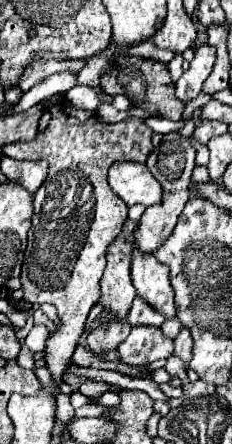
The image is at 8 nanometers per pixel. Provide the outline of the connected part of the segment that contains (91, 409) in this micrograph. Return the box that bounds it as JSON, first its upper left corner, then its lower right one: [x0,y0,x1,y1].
[76,404,106,417]

